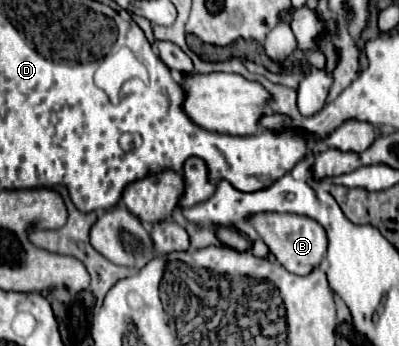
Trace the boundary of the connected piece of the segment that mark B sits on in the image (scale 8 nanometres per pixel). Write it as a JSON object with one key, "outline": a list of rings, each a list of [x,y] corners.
{"outline":[[[259,213],[251,215],[249,223],[259,231],[275,259],[295,275],[309,275],[321,263],[323,253],[327,251],[325,229],[315,219],[291,213]]]}

